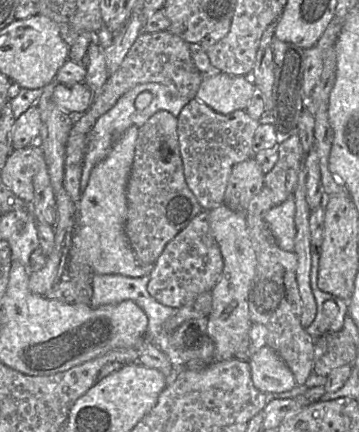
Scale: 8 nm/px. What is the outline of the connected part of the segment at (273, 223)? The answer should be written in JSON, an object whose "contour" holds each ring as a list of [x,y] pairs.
{"contour":[[[289,197],[283,203],[272,206],[263,217],[279,247],[287,252],[294,252],[295,212],[295,201],[293,197]]]}

